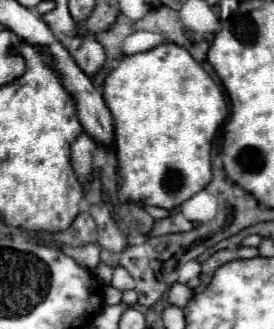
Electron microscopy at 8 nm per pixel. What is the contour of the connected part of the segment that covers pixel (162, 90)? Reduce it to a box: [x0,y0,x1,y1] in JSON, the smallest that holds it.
[103,43,228,209]

